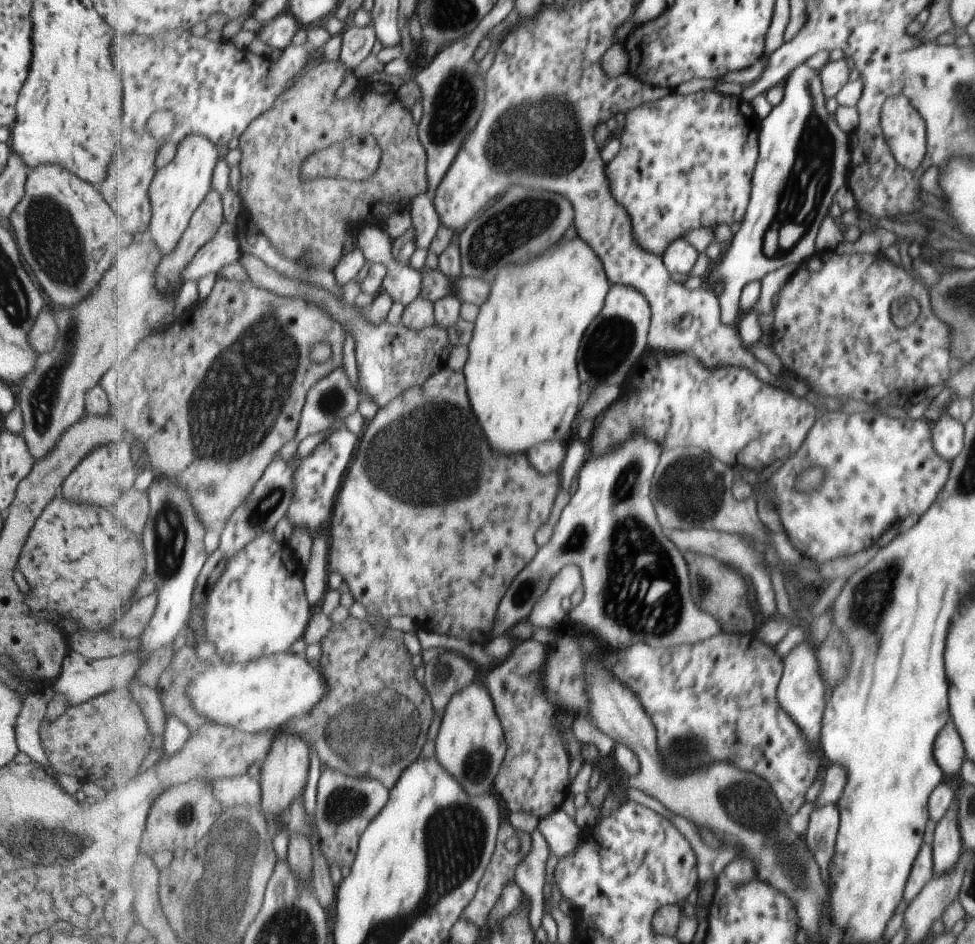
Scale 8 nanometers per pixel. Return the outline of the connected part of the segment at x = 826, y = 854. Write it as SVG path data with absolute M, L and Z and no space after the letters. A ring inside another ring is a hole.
M836 805L817 807L809 815L805 834L806 847L812 851L812 857L820 868L821 880L827 888L831 883L827 866L833 854L838 822Z

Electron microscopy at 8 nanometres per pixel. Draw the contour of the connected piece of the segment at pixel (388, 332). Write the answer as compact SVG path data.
M242 251L238 262L258 287L282 297L305 297L308 301L323 307L344 326L345 330L354 334L359 388L376 401L381 409L393 399L405 396L411 390L423 390L428 378L445 368L448 362L453 346L447 330L441 324L425 327L422 331L411 330L402 322L398 325L389 322L371 325L364 318L364 310L357 312L353 305L341 303L332 292L323 287L279 274L254 254Z

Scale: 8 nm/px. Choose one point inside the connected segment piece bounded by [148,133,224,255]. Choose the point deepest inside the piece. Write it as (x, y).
(179, 188)

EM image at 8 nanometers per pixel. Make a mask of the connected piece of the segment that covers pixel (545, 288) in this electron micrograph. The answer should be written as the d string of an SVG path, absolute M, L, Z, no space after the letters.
M577 236L571 240L565 240L557 246L553 246L551 250L547 250L545 254L537 256L537 258L529 258L521 264L509 264L507 268L503 268L497 278L489 281L493 292L489 291L485 302L479 307L479 314L475 320L474 335L470 344L470 355L464 368L468 393L473 398L473 408L477 410L477 416L481 418L481 426L485 426L485 434L489 434L489 442L493 442L493 448L499 450L501 454L517 454L517 452L527 452L531 446L547 442L547 440L565 440L571 432L573 432L573 424L579 416L581 410L581 380L579 380L579 362L577 362L577 354L581 348L581 340L587 332L587 328L591 322L600 316L607 301L609 294L610 280L607 280L607 271L604 262L600 256L587 244L585 240Z

